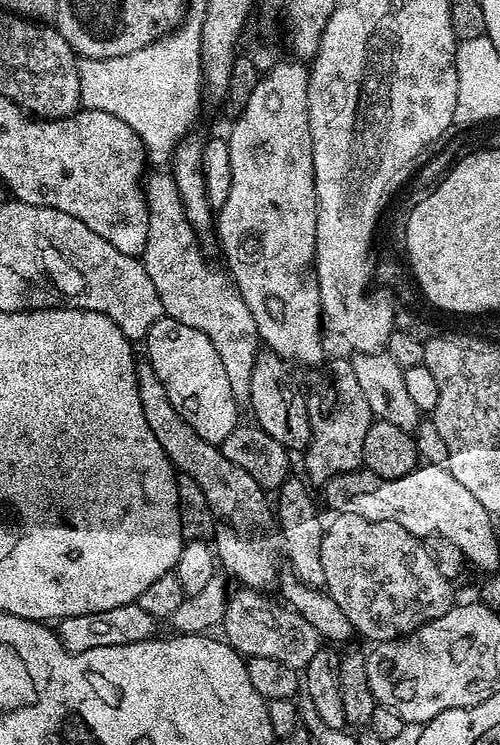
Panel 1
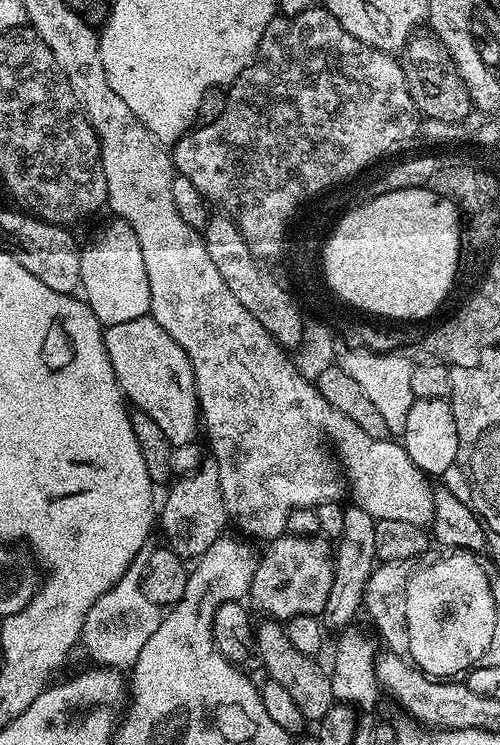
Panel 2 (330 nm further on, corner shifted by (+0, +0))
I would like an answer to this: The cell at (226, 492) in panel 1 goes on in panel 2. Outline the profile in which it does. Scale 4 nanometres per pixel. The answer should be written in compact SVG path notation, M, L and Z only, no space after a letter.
M264 622L255 629L254 632L254 652L259 663L264 665L269 677L278 682L294 698L294 703L304 716L305 721L319 722L334 705L331 692L331 682L329 673L324 672L316 665L317 661L311 656L301 654L290 643L290 638L286 638L286 630L276 622Z

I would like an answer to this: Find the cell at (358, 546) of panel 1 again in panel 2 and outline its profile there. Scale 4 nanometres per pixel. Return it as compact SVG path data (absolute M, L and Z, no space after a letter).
M285 534L276 540L267 541L268 548L257 559L256 569L252 585L247 594L247 599L252 600L251 607L257 608L260 612L265 612L265 617L276 622L287 622L295 616L315 616L319 617L326 606L326 598L332 589L332 569L334 567L334 552L329 541L323 535L315 536L293 536Z

